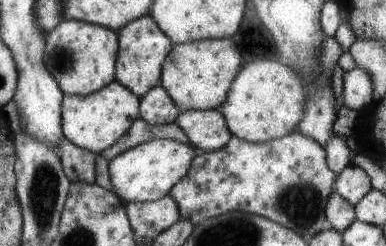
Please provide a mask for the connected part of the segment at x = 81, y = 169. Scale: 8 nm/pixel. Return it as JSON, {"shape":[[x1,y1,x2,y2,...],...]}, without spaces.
{"shape":[[68,138,60,145,61,162,68,179,71,182,95,183,96,154,76,147]]}

